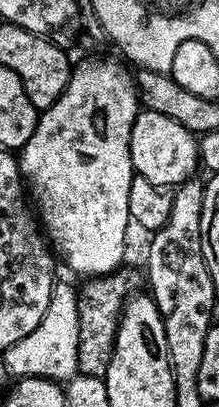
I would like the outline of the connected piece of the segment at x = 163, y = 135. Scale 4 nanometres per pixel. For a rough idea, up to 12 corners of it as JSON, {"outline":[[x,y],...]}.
{"outline":[[142,109],[133,169],[176,188],[194,177],[199,142],[179,120]]}

